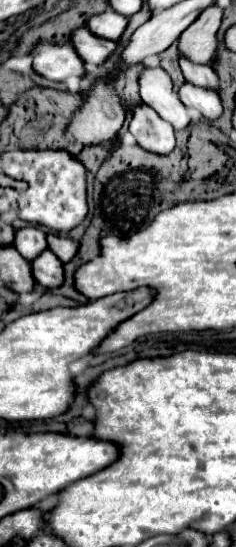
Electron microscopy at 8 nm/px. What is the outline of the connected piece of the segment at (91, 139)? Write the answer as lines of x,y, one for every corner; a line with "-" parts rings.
100,81
90,87
84,109
70,125
72,141
78,141
82,145
96,145
112,139
120,131
124,119
126,113
118,105
112,87

